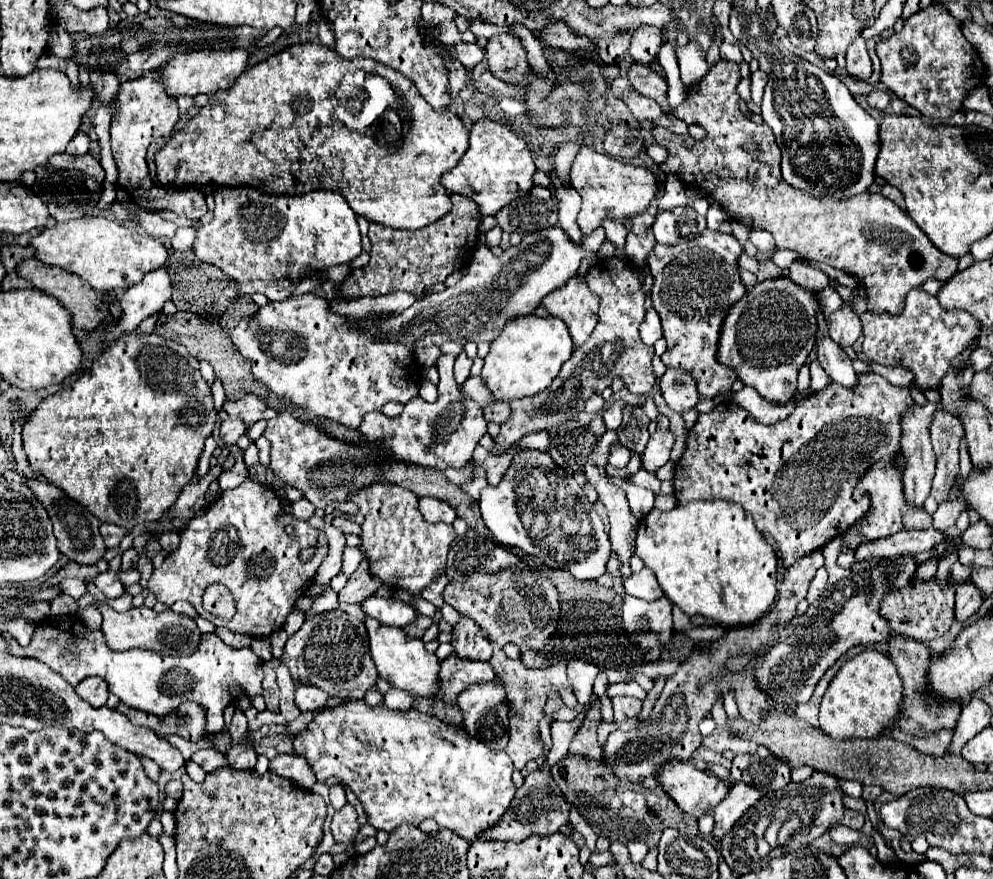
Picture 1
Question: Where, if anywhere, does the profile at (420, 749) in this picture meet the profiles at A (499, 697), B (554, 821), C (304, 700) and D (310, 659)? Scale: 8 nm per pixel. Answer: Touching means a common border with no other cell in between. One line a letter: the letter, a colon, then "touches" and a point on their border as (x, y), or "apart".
A: touches (478, 740)
B: touches (500, 816)
C: touches (323, 705)
D: touches (345, 700)

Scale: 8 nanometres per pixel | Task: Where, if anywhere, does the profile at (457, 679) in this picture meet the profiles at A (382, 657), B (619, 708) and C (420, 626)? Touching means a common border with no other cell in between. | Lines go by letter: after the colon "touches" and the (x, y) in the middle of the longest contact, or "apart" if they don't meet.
A: touches (439, 679)
B: apart
C: apart

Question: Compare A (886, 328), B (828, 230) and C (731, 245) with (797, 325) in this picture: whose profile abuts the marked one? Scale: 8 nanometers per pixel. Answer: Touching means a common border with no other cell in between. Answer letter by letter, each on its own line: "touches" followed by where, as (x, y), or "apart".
A: apart
B: apart
C: touches (719, 336)

